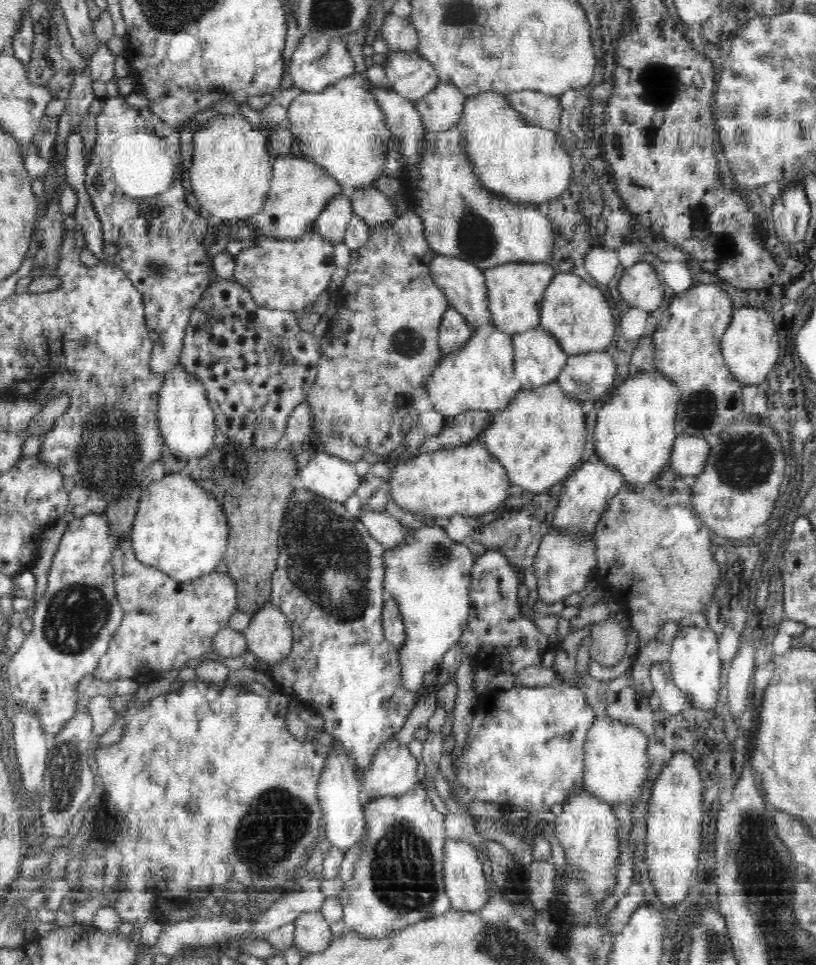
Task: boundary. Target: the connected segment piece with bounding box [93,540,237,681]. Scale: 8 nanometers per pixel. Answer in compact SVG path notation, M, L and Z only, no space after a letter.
M130 540L116 544L113 553L115 593L124 611L118 630L110 638L106 654L99 660L97 670L93 672L96 679L113 681L118 678L134 678L148 674L152 670L180 670L190 658L196 658L213 650L214 636L222 628L228 627L230 616L237 611L237 585L230 573L212 571L193 581L182 583L166 573L144 565L137 560Z

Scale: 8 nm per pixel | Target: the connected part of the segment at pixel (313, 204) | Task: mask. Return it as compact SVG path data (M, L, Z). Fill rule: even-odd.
M291 153L273 159L272 170L273 178L270 182L270 192L266 194L265 208L250 220L254 231L258 232L258 236L278 239L295 239L313 232L313 223L326 208L326 204L342 192L340 182L330 176L322 165Z

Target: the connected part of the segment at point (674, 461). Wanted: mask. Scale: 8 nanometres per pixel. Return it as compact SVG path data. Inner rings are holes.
M680 434L674 444L670 467L682 476L700 476L706 468L710 446L704 438Z

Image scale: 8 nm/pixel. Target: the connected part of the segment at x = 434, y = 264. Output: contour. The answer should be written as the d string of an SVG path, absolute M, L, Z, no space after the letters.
M437 255L434 256L433 260L430 260L430 276L433 277L438 288L444 292L449 306L455 308L463 316L473 331L477 331L478 328L489 327L492 323L492 315L490 315L488 287L486 287L481 268L457 257Z

